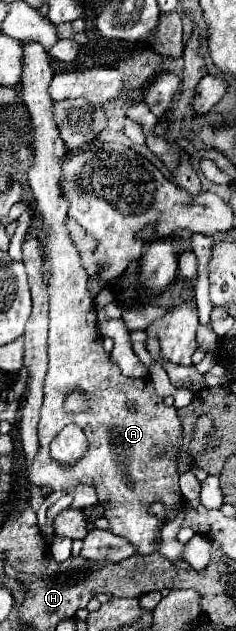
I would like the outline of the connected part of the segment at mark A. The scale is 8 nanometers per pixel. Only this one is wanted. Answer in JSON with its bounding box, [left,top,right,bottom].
[22,41,182,555]

